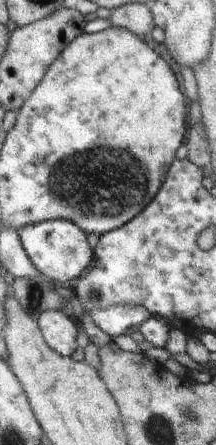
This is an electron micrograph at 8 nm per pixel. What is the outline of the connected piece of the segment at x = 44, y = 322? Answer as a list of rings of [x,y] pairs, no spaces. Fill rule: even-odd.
[[[61,309],[48,310],[38,318],[46,343],[60,355],[70,357],[77,348],[77,328]]]

